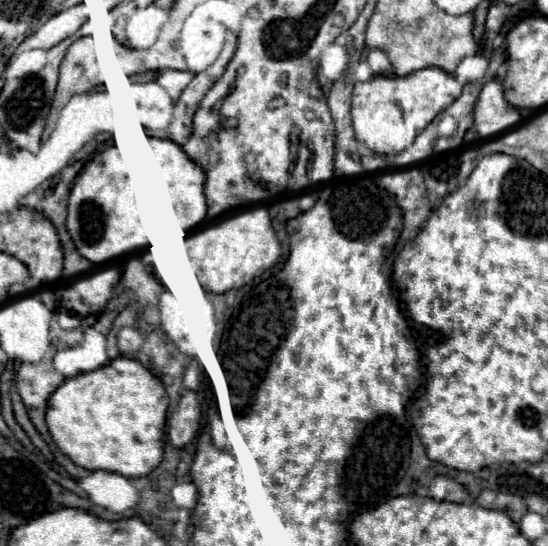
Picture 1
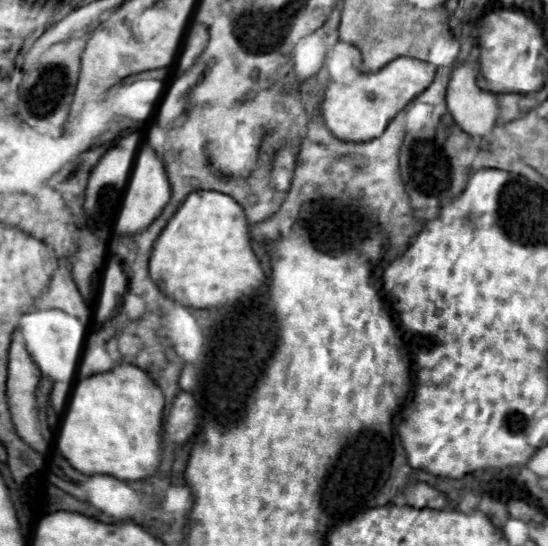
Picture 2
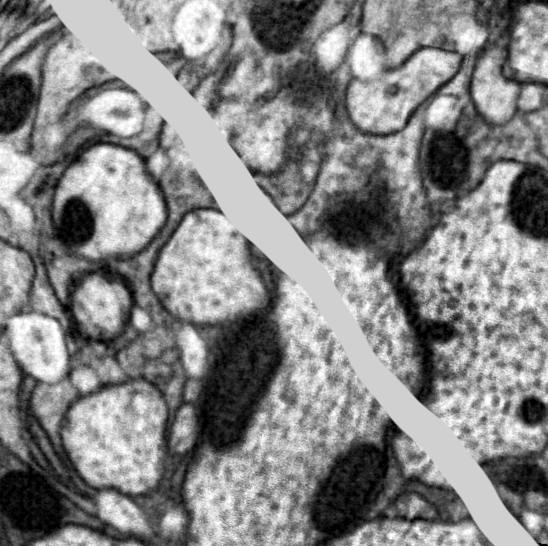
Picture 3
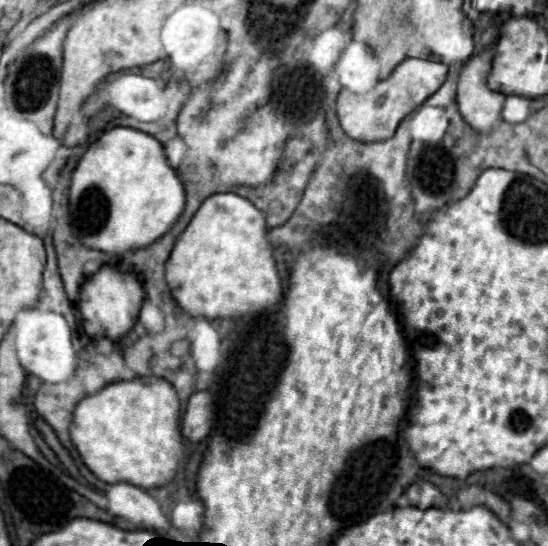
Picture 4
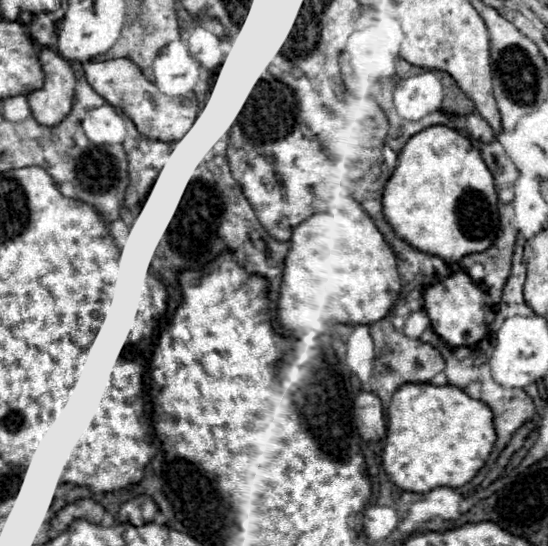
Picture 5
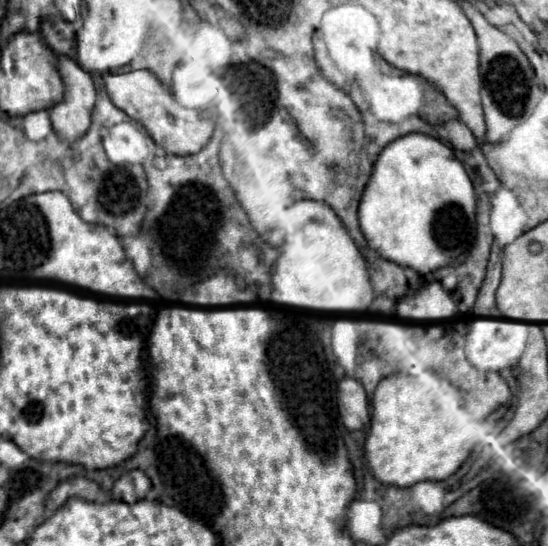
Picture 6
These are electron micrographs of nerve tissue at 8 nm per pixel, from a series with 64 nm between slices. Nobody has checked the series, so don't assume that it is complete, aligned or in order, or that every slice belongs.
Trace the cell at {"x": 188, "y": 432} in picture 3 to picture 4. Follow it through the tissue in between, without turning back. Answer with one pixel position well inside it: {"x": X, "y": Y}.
{"x": 197, "y": 423}

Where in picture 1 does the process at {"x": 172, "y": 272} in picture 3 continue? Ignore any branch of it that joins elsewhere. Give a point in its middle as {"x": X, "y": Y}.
{"x": 223, "y": 239}

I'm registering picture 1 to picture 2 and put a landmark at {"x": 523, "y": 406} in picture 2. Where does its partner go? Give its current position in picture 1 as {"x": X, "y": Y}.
{"x": 535, "y": 401}

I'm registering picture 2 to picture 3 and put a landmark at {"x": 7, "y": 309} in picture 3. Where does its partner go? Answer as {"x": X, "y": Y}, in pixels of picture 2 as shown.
{"x": 26, "y": 306}

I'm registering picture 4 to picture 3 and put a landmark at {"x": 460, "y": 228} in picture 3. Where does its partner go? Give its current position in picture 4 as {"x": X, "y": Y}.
{"x": 450, "y": 237}

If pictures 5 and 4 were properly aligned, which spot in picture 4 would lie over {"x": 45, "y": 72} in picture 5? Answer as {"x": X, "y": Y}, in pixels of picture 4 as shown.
{"x": 486, "y": 72}

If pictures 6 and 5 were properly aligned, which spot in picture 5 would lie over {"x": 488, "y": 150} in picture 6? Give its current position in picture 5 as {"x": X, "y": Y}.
{"x": 504, "y": 139}

